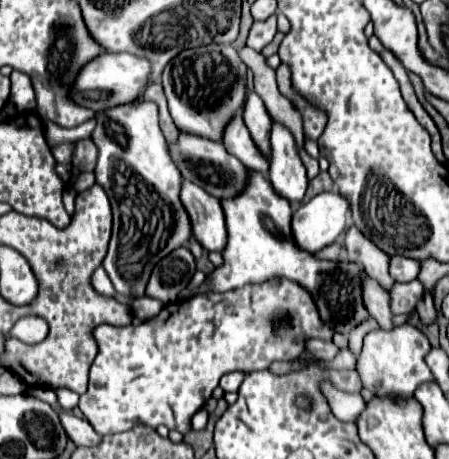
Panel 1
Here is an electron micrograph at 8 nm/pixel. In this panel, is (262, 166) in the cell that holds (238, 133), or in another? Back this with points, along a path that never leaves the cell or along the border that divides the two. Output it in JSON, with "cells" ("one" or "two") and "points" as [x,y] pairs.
{"cells":"one","points":[[243,151]]}

